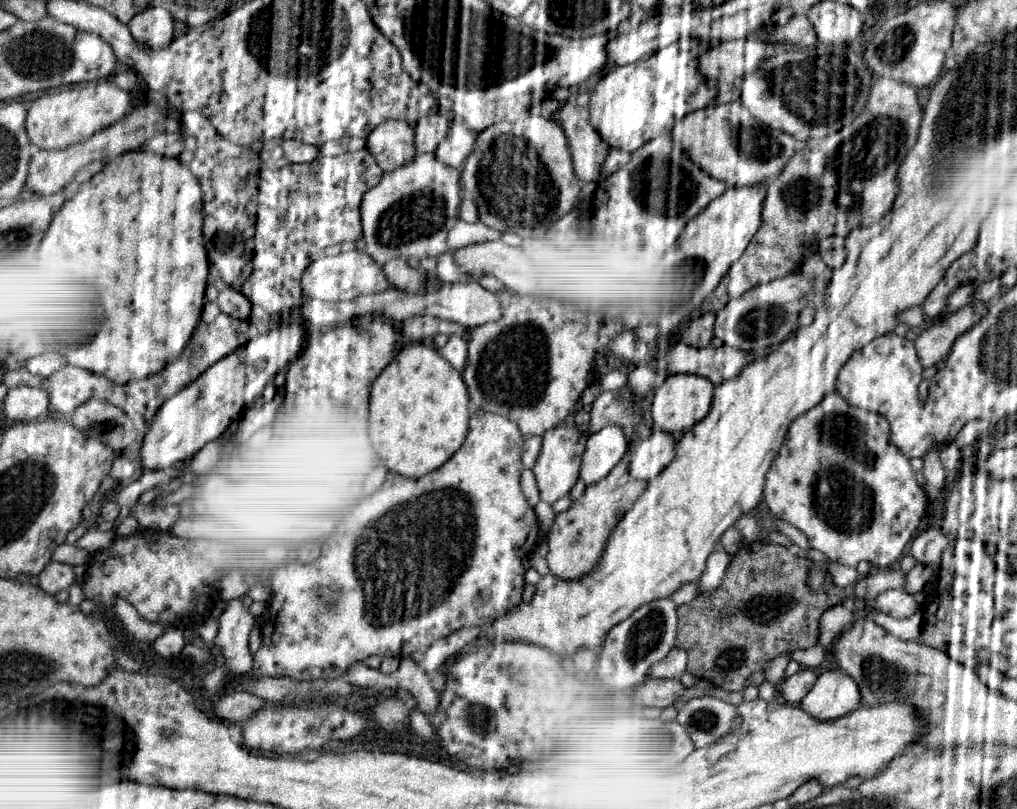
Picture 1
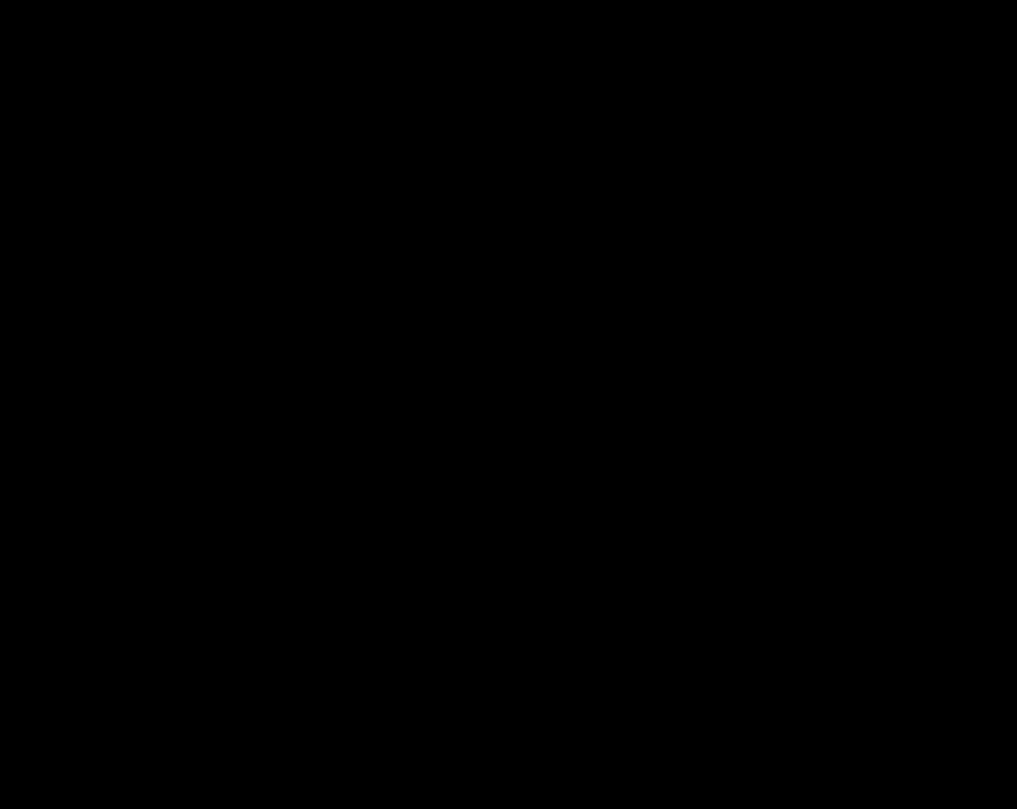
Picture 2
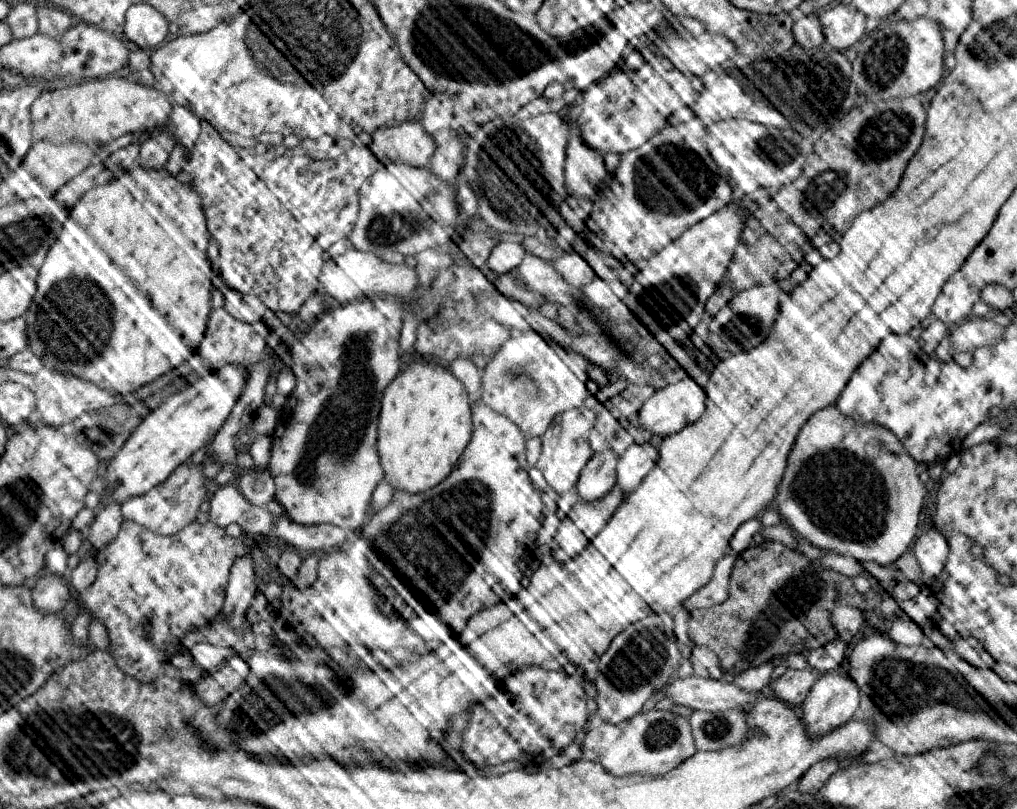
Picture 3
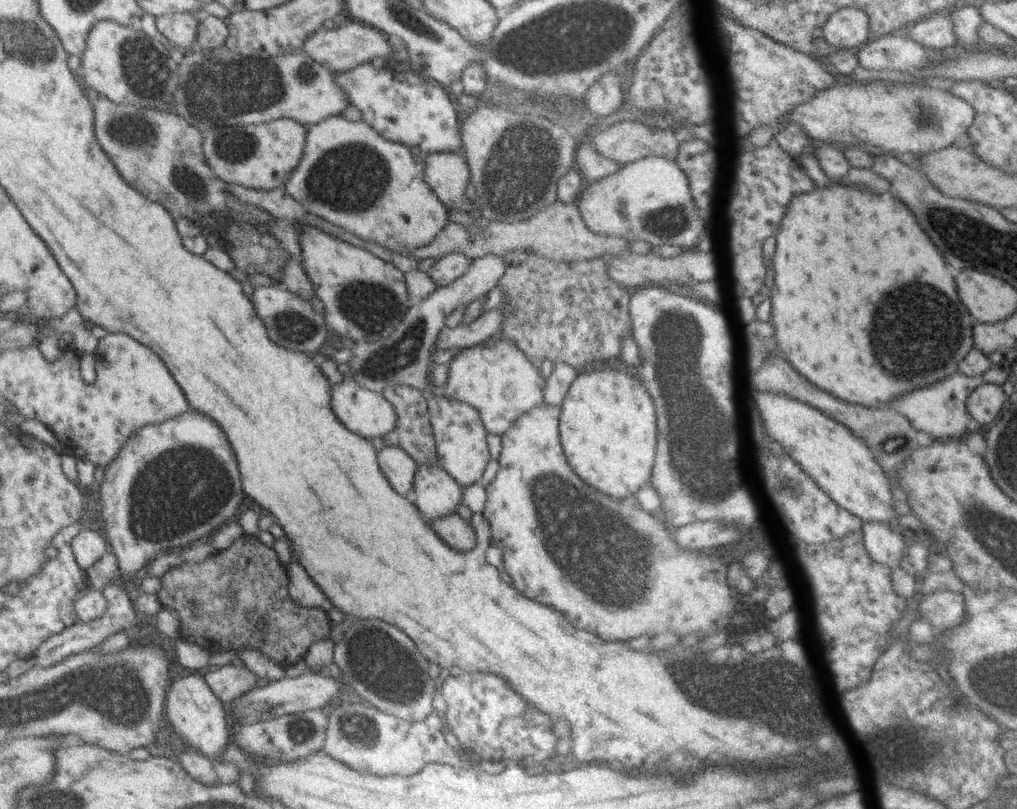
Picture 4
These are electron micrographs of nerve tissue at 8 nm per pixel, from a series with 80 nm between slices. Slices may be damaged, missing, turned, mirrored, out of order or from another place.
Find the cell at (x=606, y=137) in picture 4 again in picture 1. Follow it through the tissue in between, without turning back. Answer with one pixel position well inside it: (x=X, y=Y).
(x=390, y=142)

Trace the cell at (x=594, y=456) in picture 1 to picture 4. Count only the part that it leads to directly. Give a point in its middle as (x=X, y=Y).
(x=437, y=495)

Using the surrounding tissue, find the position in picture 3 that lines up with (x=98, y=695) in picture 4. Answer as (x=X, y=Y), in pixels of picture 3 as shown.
(x=923, y=696)

